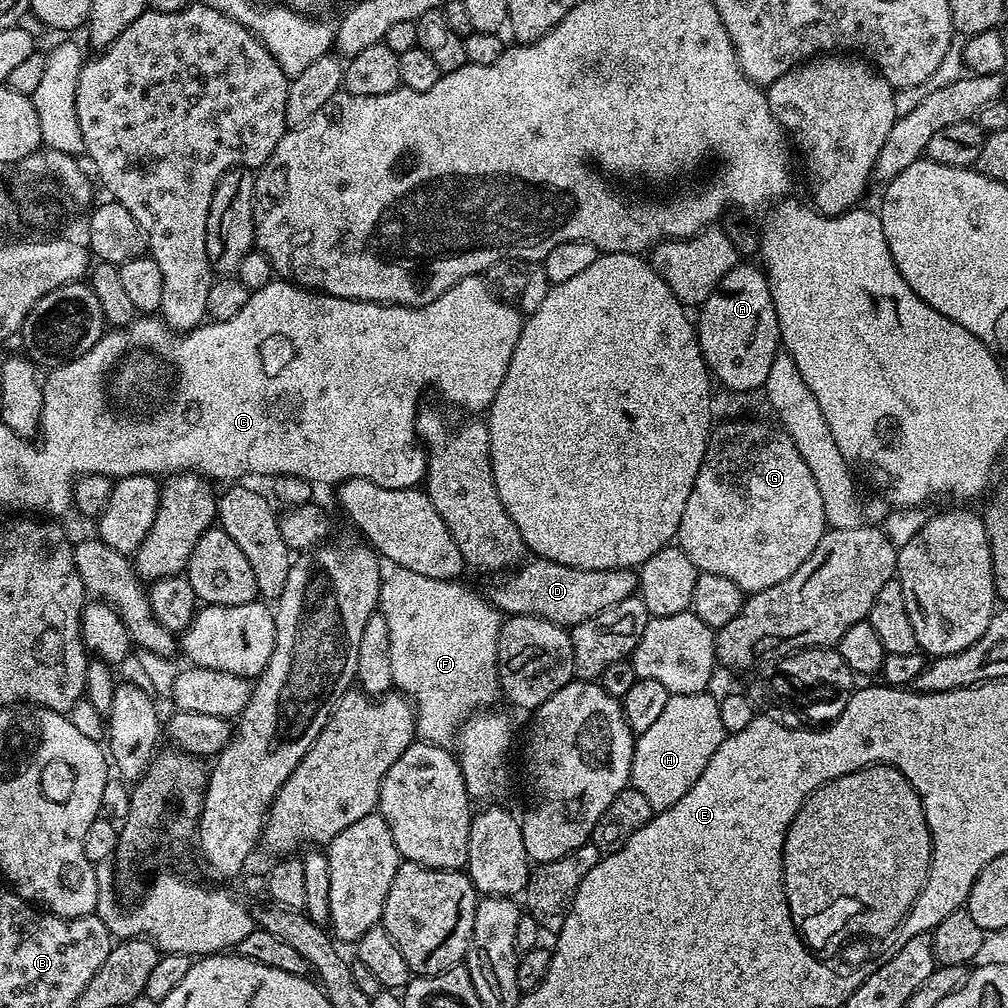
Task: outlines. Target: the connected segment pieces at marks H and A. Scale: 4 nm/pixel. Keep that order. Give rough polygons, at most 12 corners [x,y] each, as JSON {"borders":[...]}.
{"borders":[[[711,691],[669,695],[636,736],[631,787],[674,806],[722,746]],[[738,262],[699,305],[709,373],[763,389],[782,348],[767,275]]]}

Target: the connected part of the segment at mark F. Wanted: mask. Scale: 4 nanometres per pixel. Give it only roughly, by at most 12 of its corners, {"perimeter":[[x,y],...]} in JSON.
{"perimeter":[[380,581],[392,683],[451,745],[492,706],[500,609],[464,582]]}

